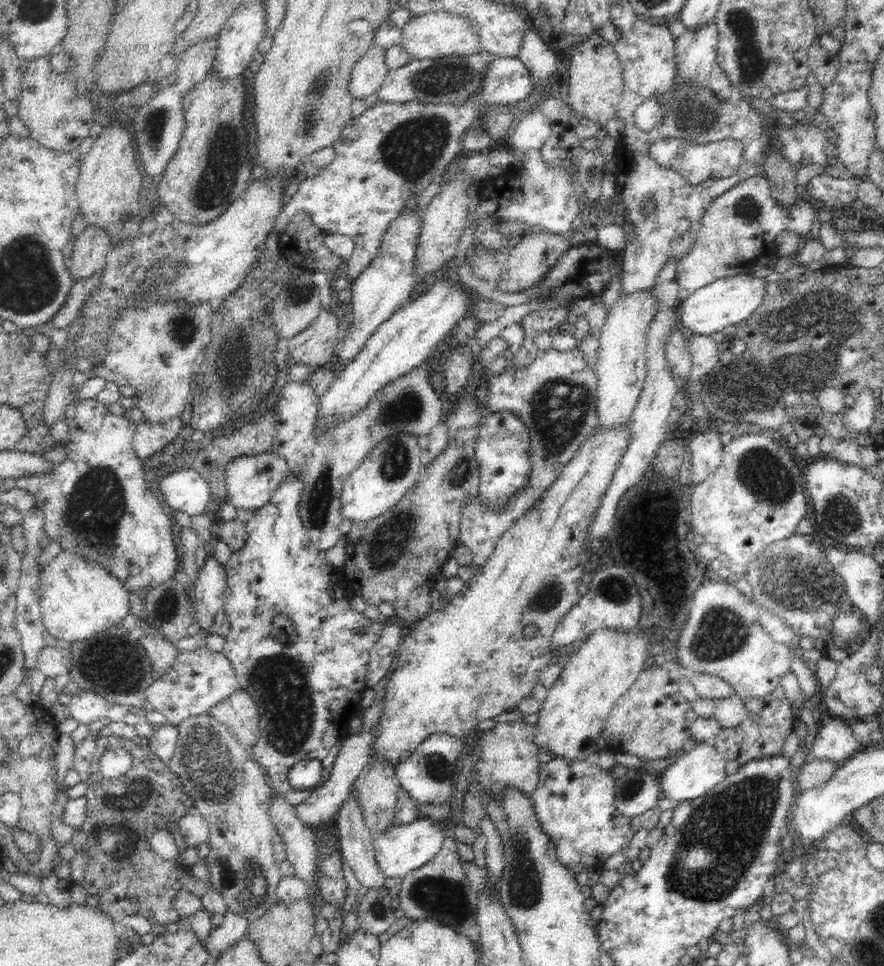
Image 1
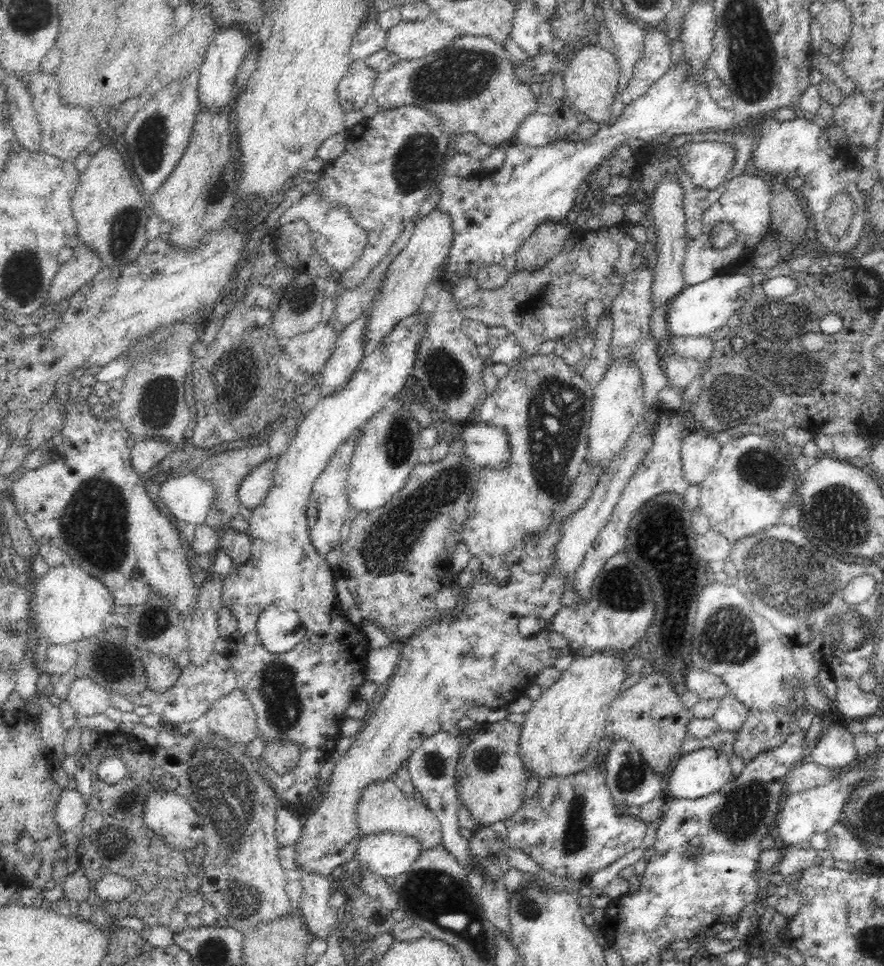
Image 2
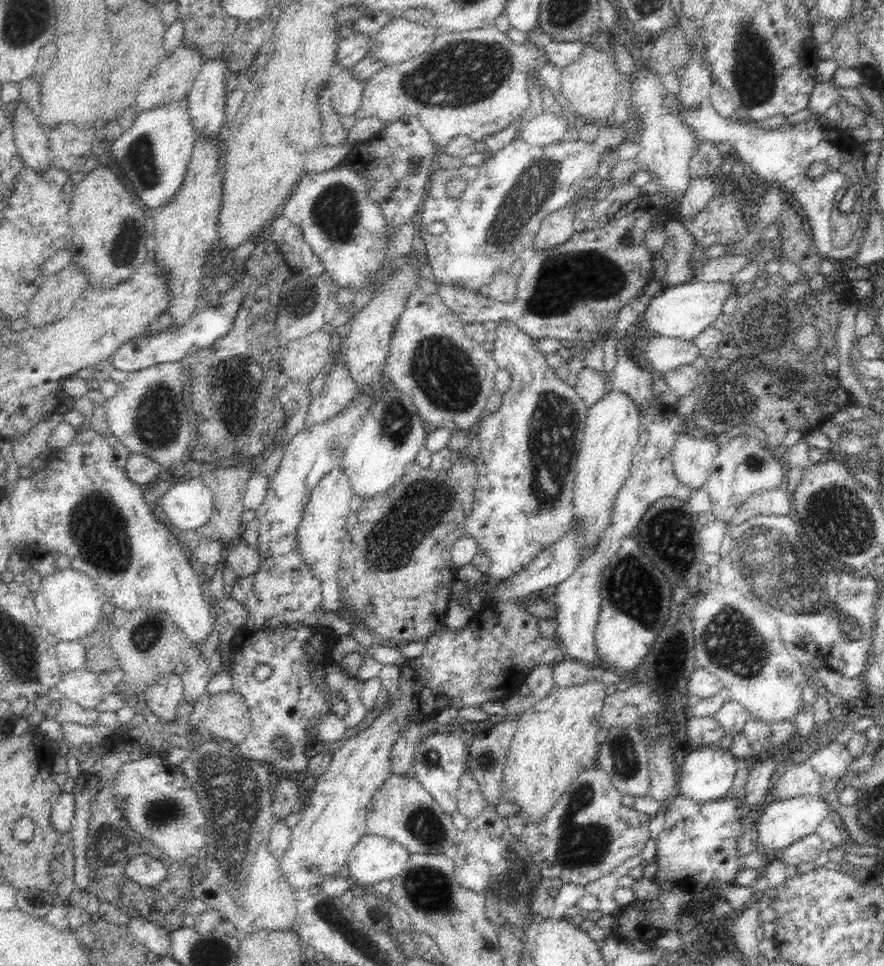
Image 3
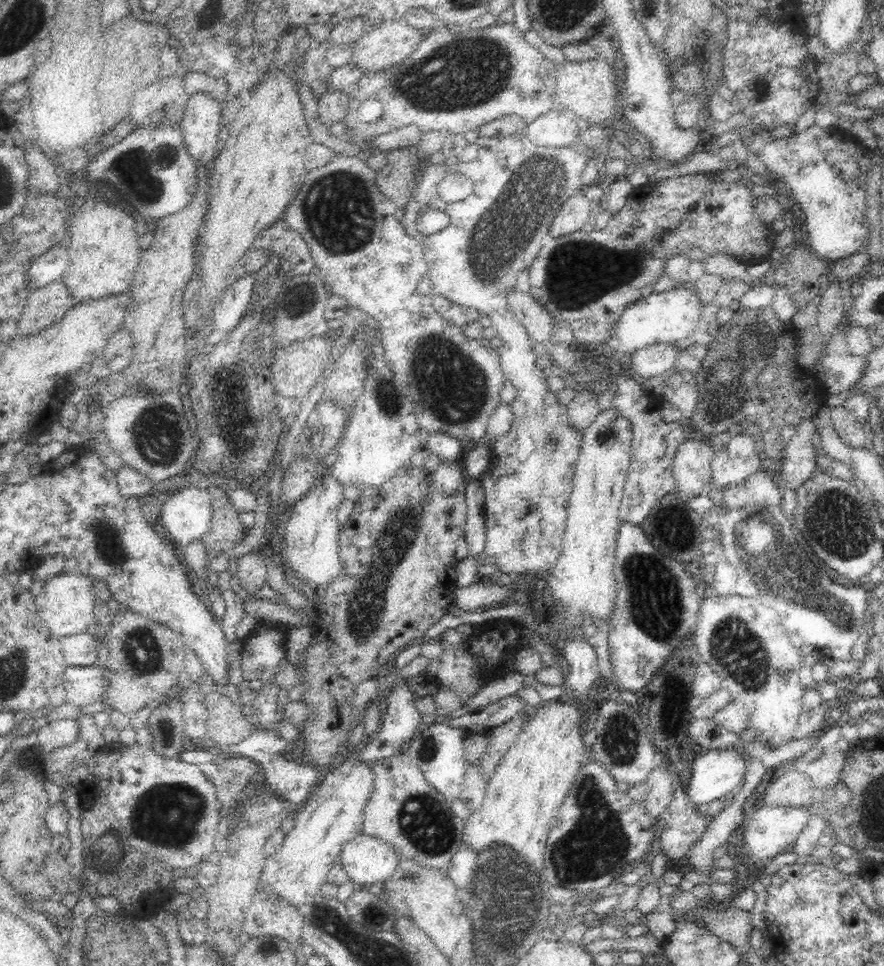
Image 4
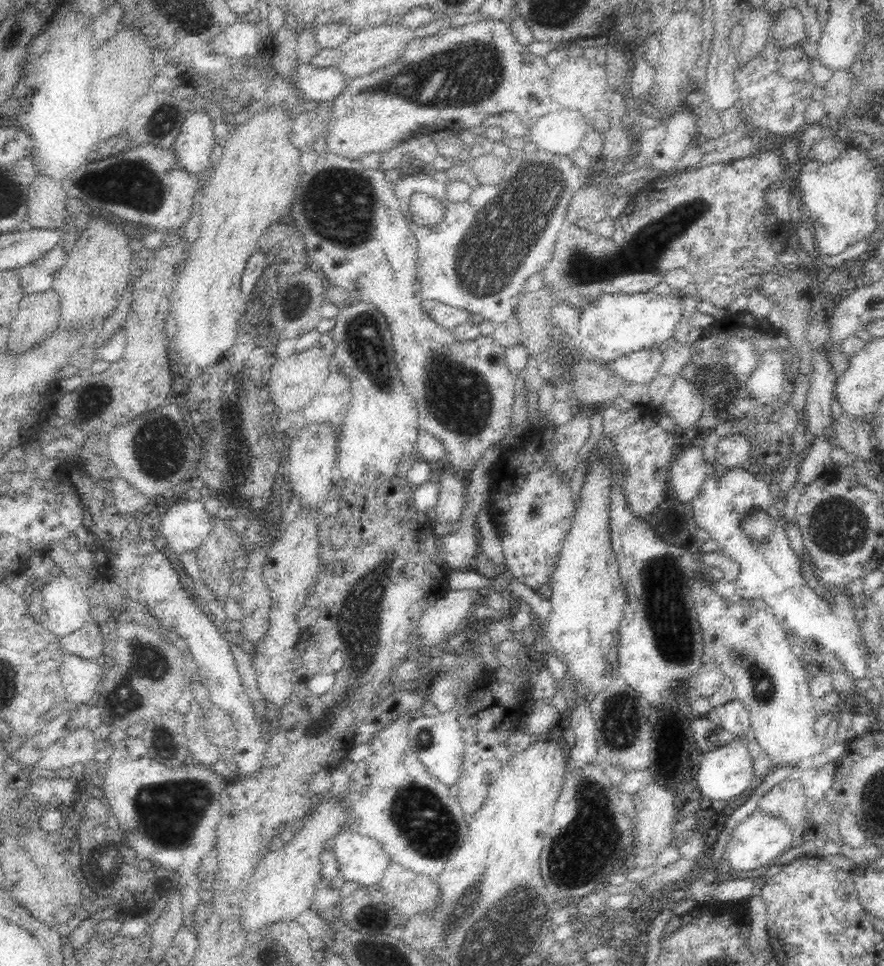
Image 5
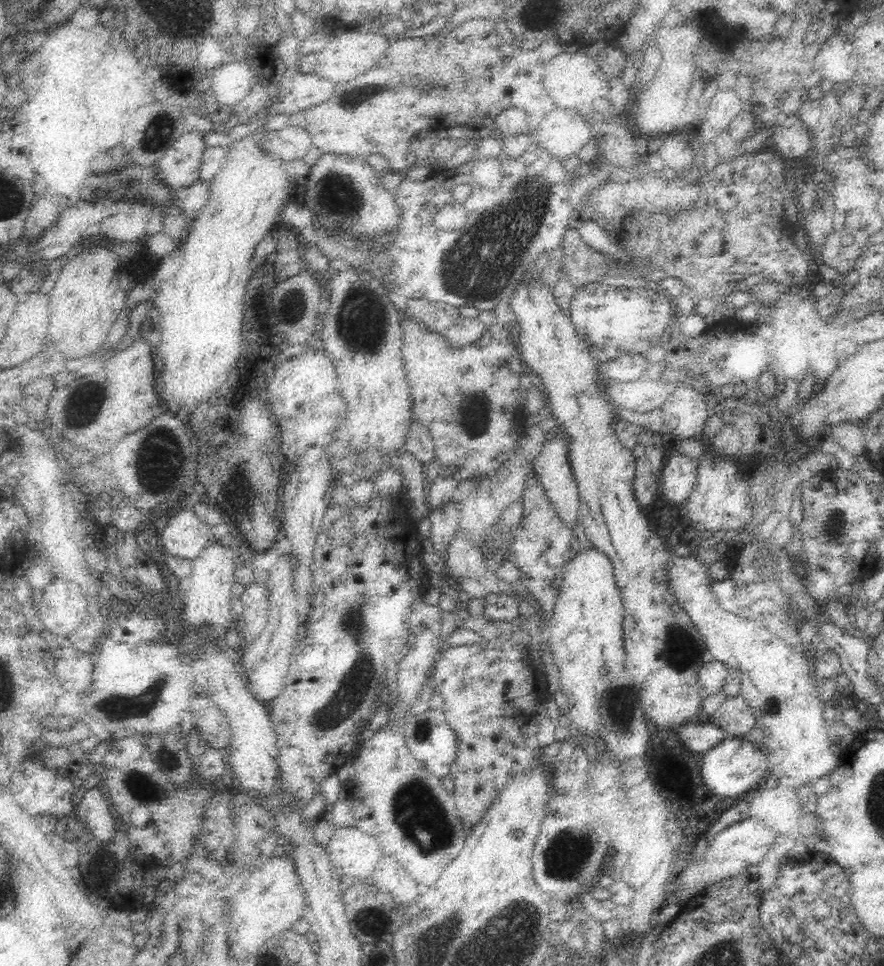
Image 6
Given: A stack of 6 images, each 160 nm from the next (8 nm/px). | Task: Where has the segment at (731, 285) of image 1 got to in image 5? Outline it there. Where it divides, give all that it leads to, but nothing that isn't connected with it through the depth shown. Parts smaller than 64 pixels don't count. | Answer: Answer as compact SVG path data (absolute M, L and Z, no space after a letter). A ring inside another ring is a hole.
M652 292L642 294L602 294L596 304L588 306L580 312L580 338L582 348L598 360L612 362L622 357L622 354L664 348L668 340L677 337L681 329L694 327L688 320L680 322L682 315L687 310L683 309L683 295L673 293L659 296Z

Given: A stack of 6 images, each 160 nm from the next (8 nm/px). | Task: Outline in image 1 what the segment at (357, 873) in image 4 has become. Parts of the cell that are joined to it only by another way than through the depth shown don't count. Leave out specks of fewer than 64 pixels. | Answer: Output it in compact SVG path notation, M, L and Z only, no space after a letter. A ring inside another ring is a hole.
M418 818L408 824L394 825L383 833L377 834L373 847L376 850L376 860L380 871L388 878L395 878L397 881L403 879L438 854L449 832L448 824L431 818Z

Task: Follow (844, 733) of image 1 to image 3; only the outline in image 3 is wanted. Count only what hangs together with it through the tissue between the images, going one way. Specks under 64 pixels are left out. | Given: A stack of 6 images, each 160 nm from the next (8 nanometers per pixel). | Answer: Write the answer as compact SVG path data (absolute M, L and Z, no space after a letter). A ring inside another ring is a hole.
M834 740L826 746L814 746L810 760L812 760L814 770L820 776L834 778L849 770L853 756L849 753L846 744Z

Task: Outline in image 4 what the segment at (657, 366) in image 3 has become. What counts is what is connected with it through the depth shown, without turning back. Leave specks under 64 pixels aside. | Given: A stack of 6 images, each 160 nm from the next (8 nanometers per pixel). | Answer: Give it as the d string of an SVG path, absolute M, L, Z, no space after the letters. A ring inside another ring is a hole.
M656 343L631 354L631 368L642 378L652 378L677 367L678 350L672 343Z

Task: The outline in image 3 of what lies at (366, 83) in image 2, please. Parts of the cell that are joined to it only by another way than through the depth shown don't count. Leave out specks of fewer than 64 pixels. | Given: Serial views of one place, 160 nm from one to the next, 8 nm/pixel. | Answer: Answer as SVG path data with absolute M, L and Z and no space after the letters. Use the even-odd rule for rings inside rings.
M344 69L329 80L331 106L338 117L350 116L359 109L365 82L356 79L352 70Z

